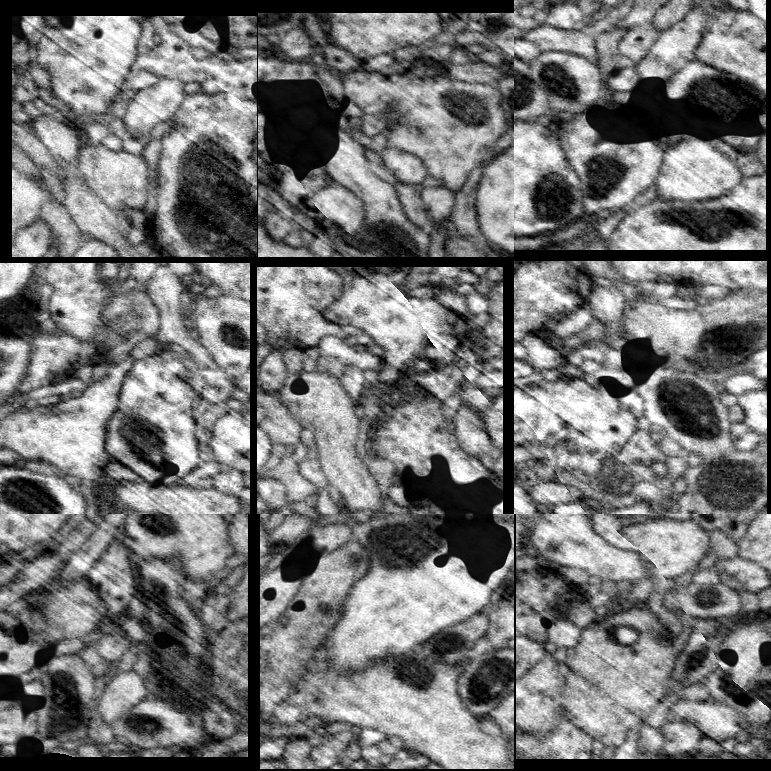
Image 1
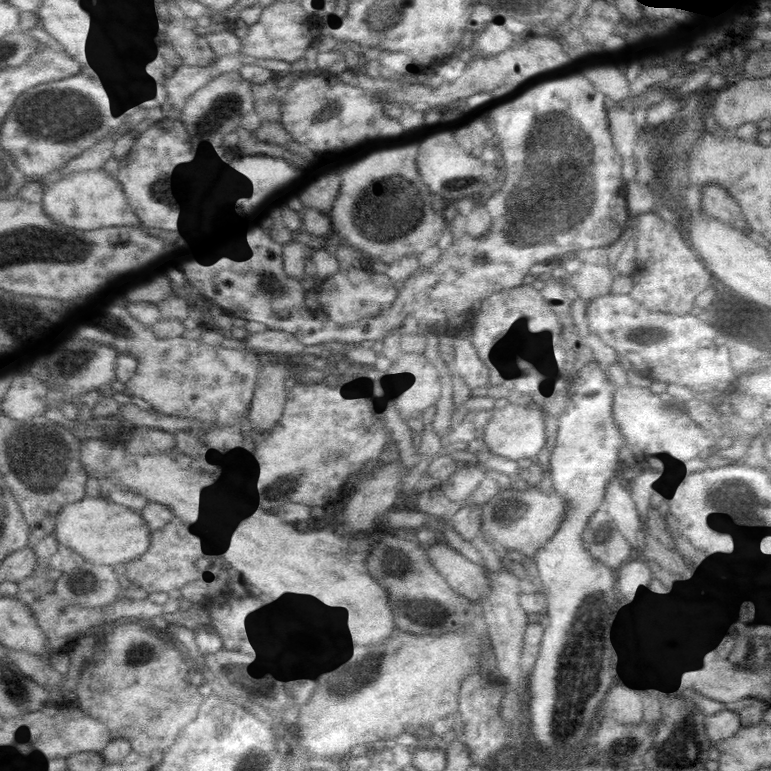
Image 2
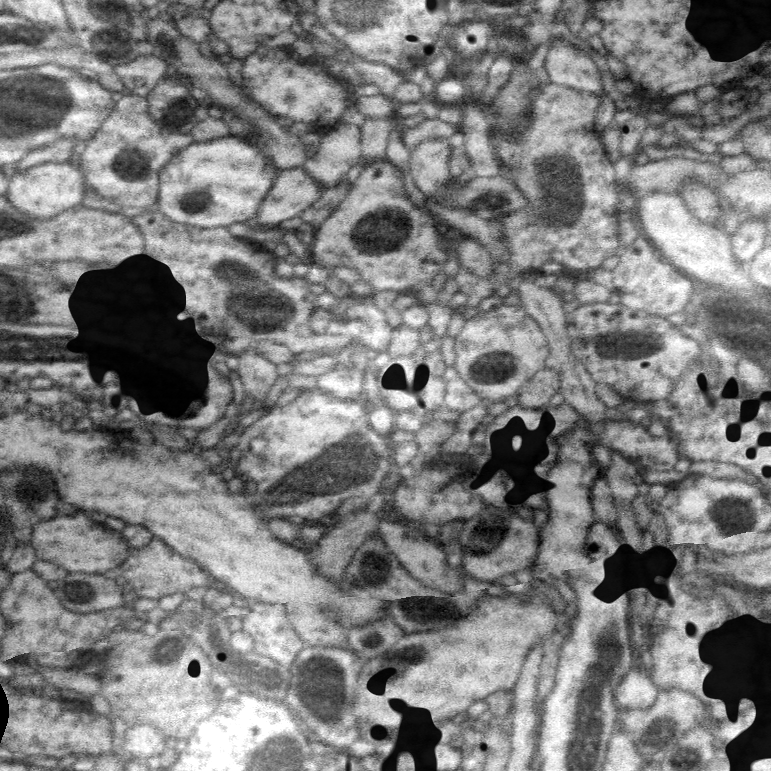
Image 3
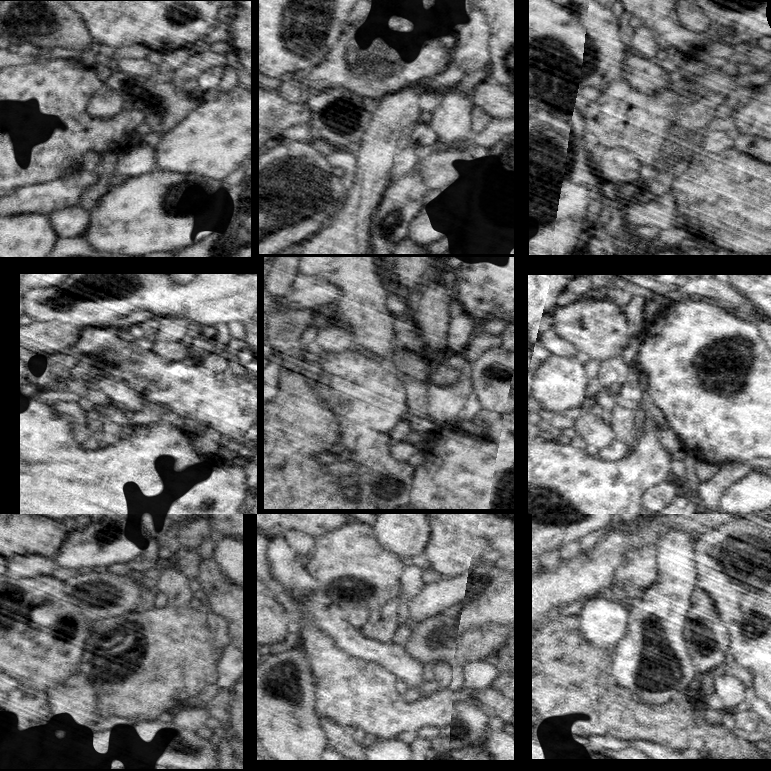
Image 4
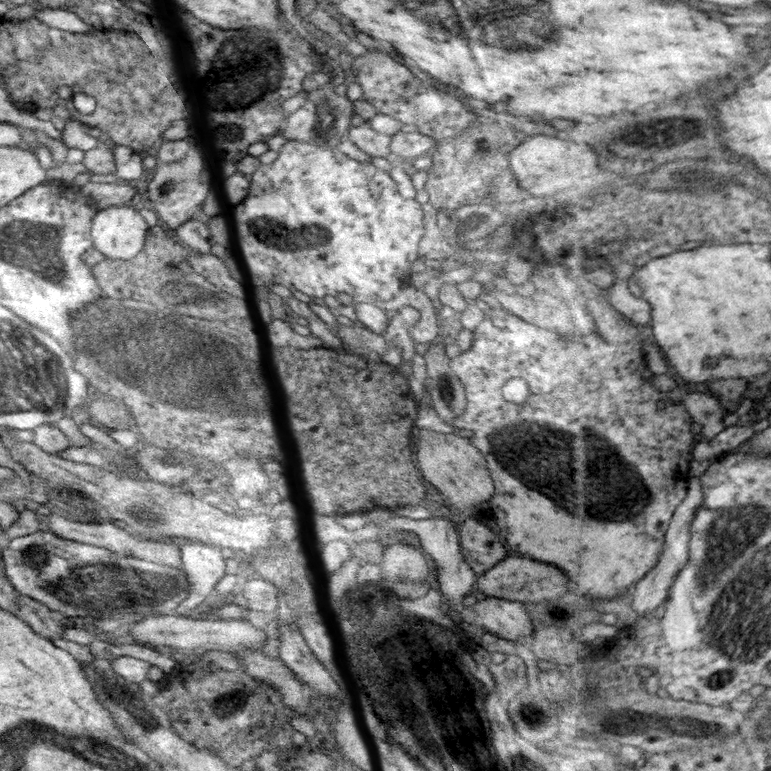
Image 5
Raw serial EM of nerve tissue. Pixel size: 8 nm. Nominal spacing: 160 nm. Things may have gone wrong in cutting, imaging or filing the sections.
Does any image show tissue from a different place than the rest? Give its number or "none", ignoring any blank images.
5

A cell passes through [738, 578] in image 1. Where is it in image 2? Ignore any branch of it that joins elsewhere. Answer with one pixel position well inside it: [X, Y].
[18, 567]

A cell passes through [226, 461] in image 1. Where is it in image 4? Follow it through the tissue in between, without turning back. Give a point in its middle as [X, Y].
[561, 384]

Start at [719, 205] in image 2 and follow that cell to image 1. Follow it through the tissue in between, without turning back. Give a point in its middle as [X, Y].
[30, 245]

